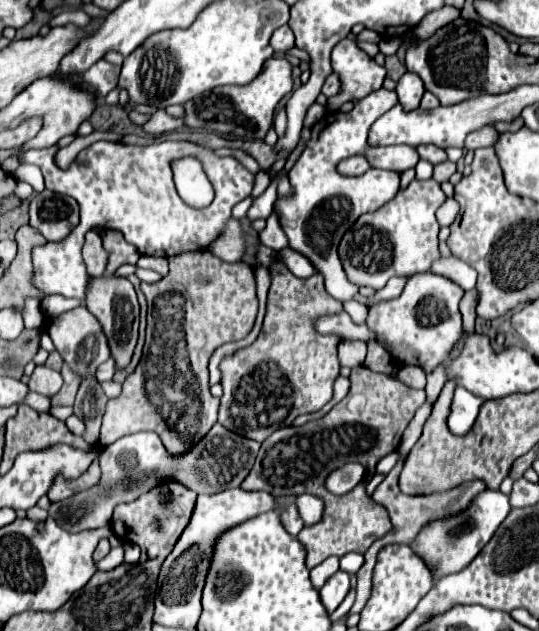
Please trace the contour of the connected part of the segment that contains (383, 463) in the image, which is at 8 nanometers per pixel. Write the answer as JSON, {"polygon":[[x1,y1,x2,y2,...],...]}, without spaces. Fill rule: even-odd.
{"polygon":[[395,450,395,452,387,454,385,458,381,458,381,460,379,460,379,464,377,464,377,472,379,472,379,474,387,474,387,472,397,464,397,460,399,460,399,458,401,458,399,450]]}

